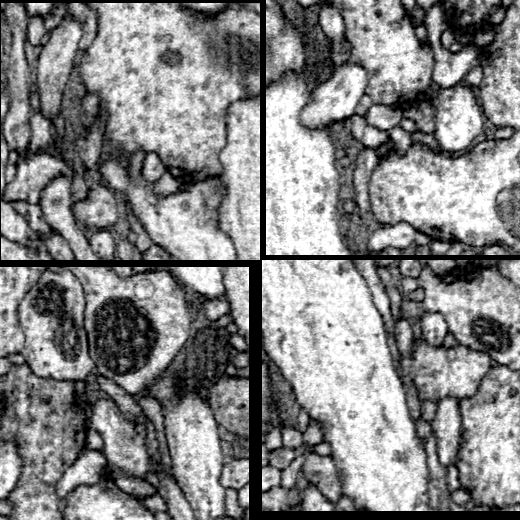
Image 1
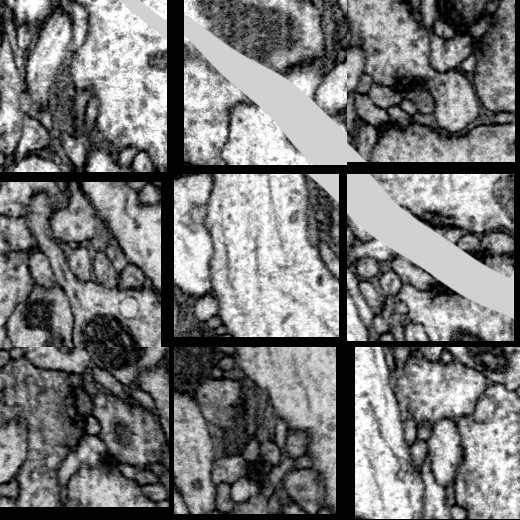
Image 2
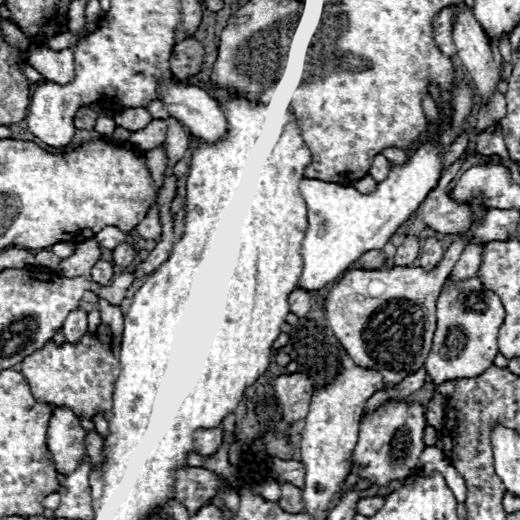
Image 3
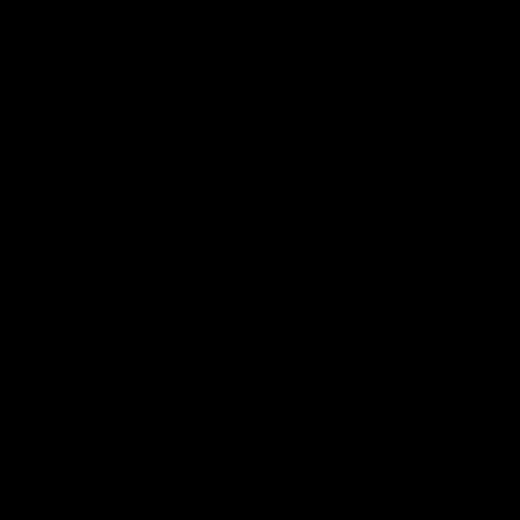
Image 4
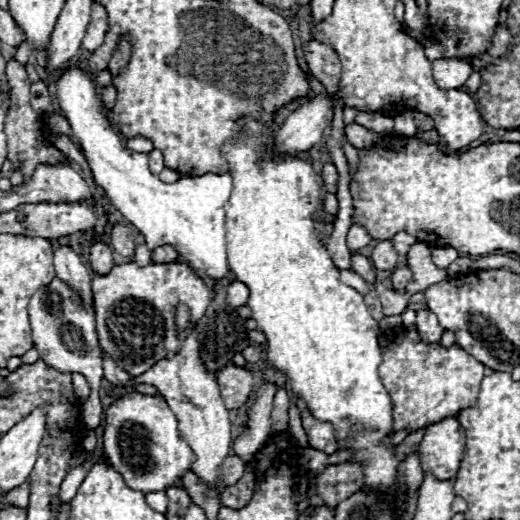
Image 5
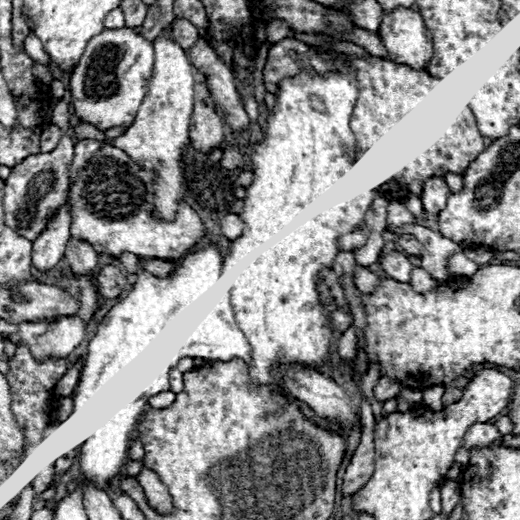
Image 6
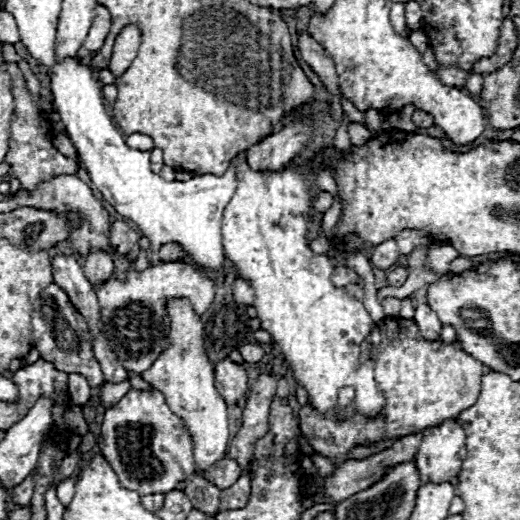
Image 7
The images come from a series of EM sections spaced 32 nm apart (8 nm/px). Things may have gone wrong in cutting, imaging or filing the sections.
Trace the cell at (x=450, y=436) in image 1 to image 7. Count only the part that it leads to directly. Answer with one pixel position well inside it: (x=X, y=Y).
(x=444, y=450)

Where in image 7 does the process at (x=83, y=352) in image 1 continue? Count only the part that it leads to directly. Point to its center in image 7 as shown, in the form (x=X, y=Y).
(x=61, y=334)

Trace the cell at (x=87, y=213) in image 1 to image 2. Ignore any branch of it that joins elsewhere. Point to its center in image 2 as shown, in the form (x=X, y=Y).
(x=78, y=224)

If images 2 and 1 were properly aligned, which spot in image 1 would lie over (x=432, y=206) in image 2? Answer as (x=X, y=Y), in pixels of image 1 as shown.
(x=432, y=220)

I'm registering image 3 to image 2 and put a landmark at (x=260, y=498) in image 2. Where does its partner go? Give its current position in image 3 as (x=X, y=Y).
(x=248, y=497)

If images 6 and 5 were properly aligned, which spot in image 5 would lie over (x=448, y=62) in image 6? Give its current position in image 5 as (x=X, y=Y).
(x=479, y=423)

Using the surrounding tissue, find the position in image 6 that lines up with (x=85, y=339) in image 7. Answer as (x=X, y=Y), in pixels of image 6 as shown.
(x=58, y=181)

